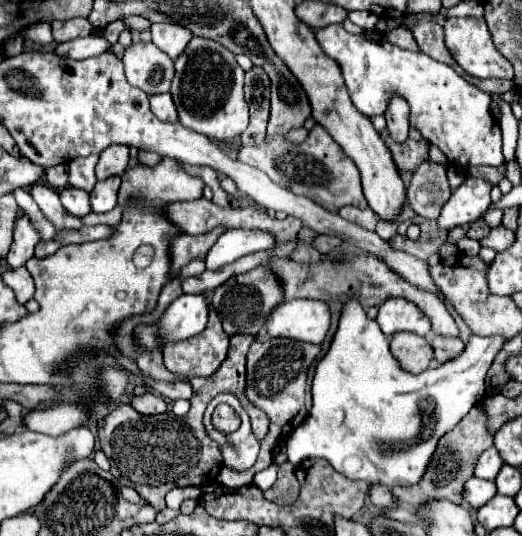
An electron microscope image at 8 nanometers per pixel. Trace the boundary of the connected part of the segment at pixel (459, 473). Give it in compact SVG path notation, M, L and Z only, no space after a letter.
M486 400L478 402L478 406L474 406L460 422L458 426L454 426L454 430L446 432L440 442L438 442L438 450L434 452L434 458L430 460L430 466L426 468L426 474L422 476L422 482L410 486L410 488L402 488L396 486L392 488L394 496L400 502L408 502L412 506L420 506L426 500L436 500L436 498L444 498L450 500L454 504L462 504L462 488L466 484L466 480L472 476L474 472L474 464L478 462L480 454L492 446L492 434L486 426L486 410L484 410Z

